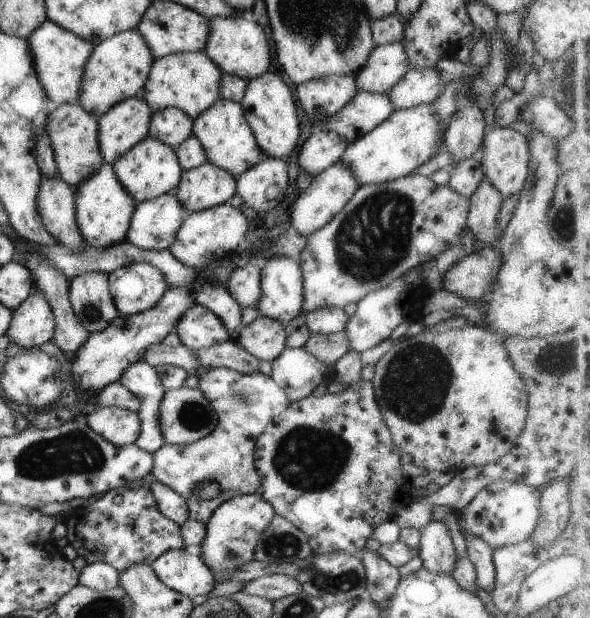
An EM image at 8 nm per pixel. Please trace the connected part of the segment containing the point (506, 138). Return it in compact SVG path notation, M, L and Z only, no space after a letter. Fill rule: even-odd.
M495 127L483 135L480 167L483 175L498 190L502 198L519 193L528 175L529 143L518 131L506 127Z

